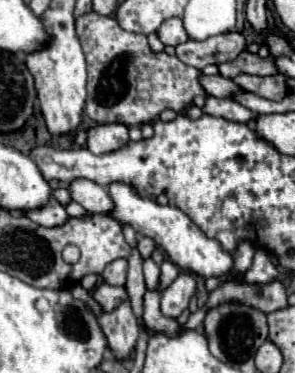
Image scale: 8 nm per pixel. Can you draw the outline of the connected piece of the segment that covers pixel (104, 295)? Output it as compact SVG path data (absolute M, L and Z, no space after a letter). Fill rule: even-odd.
M102 283L94 289L94 299L102 305L104 311L112 311L116 309L122 301L128 299L126 295L126 289L124 287L114 287L114 285L108 285L108 283Z

